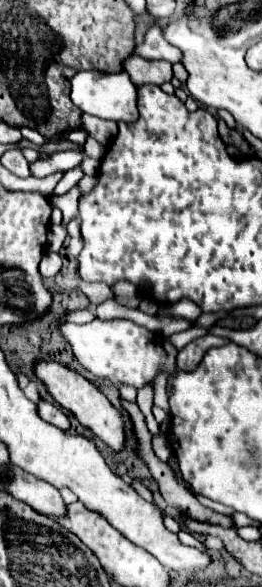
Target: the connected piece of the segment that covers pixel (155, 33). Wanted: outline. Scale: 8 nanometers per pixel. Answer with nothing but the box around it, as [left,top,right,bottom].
[135,26,181,63]

